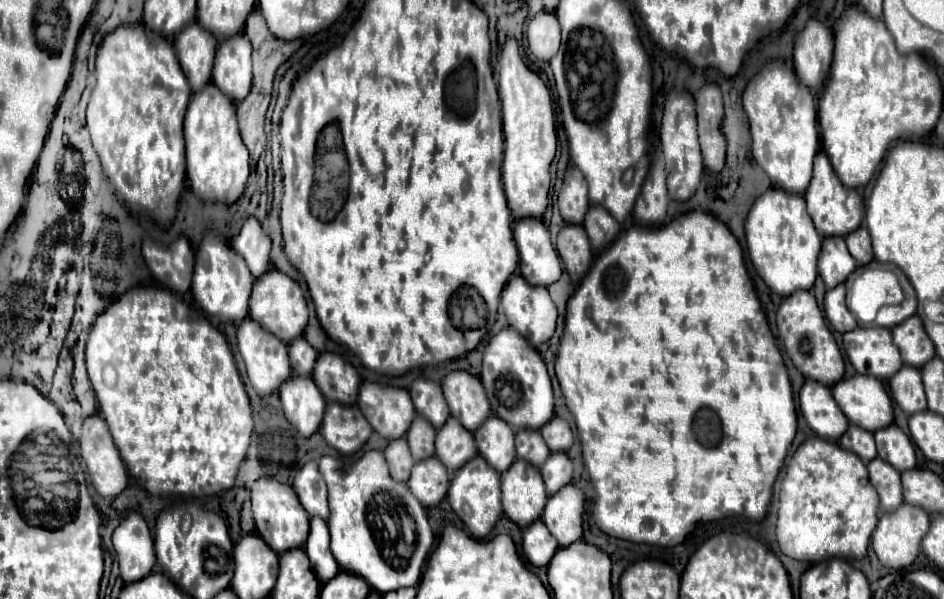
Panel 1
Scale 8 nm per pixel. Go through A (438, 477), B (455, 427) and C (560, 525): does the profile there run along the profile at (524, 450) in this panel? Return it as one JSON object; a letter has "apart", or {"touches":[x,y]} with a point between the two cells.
{"A":"apart","B":"apart","C":"apart"}

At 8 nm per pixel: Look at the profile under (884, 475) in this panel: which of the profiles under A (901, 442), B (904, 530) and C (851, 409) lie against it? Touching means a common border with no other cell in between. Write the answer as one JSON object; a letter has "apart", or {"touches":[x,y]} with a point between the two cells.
{"A":{"touches":[889,464]},"B":{"touches":[893,509]},"C":"apart"}

